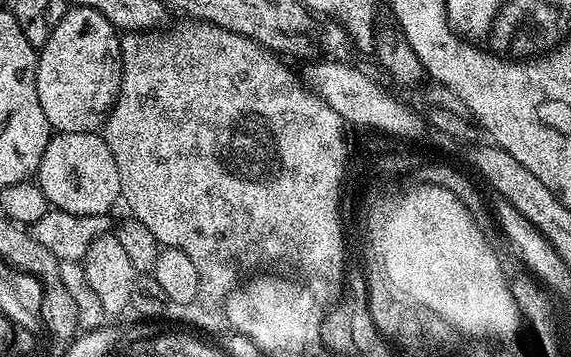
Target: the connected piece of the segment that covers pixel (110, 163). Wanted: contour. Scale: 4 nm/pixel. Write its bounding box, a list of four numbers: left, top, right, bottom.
[36,133,122,215]

